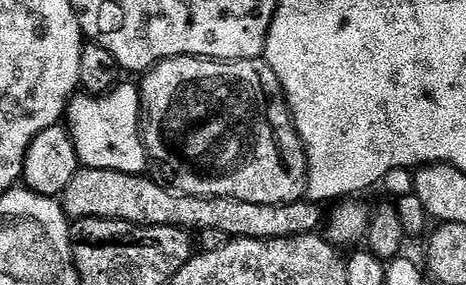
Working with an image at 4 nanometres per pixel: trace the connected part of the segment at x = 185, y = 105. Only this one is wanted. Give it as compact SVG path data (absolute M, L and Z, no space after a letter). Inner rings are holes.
M172 57L166 61L161 61L153 66L140 78L139 88L141 91L141 137L145 141L145 150L149 153L149 160L161 174L160 180L166 186L172 187L176 192L185 193L188 197L230 197L231 199L243 199L247 203L267 203L268 205L290 205L292 201L302 200L305 193L305 178L307 176L307 162L305 159L305 144L301 142L300 135L297 134L297 129L293 125L293 115L289 112L289 103L279 79L275 75L275 71L264 59L254 59L252 61L214 61L207 57Z

